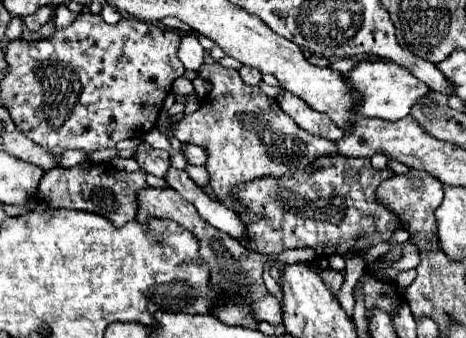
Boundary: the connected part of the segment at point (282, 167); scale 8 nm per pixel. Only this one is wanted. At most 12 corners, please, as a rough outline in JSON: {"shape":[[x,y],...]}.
{"shape":[[202,64],[212,90],[174,136],[206,148],[210,186],[282,178],[338,154],[236,70]]}

